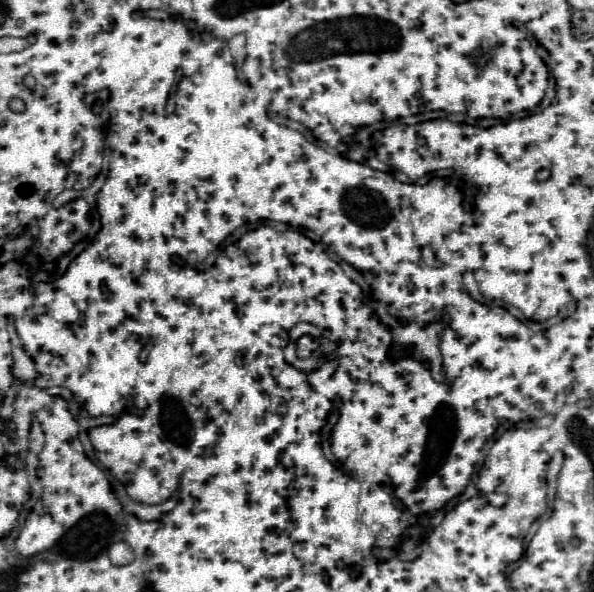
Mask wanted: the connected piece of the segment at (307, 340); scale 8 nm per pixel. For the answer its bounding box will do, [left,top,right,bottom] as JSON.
[297,337,317,357]

